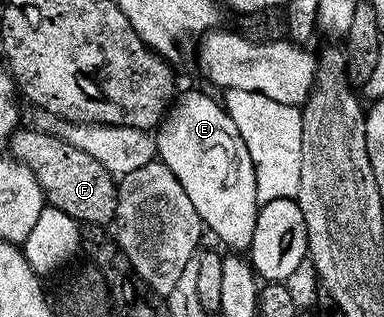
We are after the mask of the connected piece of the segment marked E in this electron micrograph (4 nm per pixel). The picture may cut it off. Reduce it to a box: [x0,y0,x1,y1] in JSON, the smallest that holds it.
[157,95,260,253]

